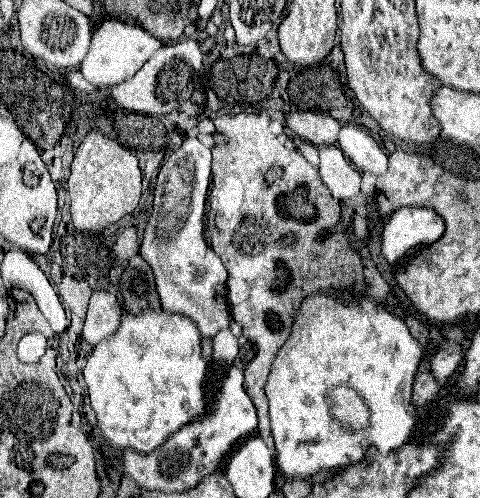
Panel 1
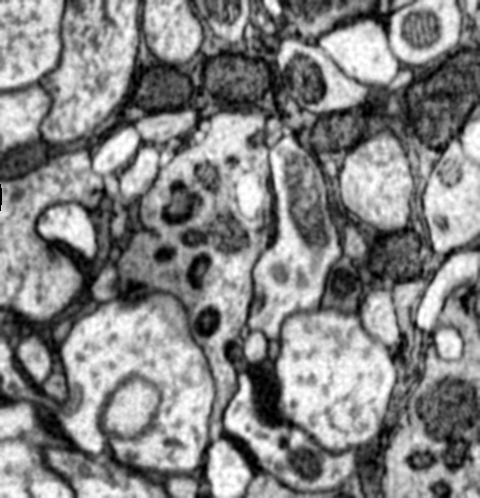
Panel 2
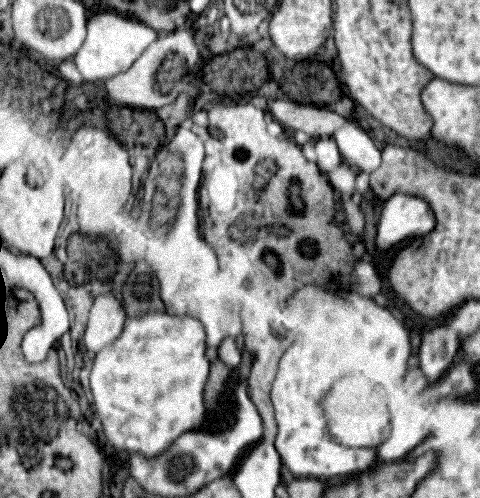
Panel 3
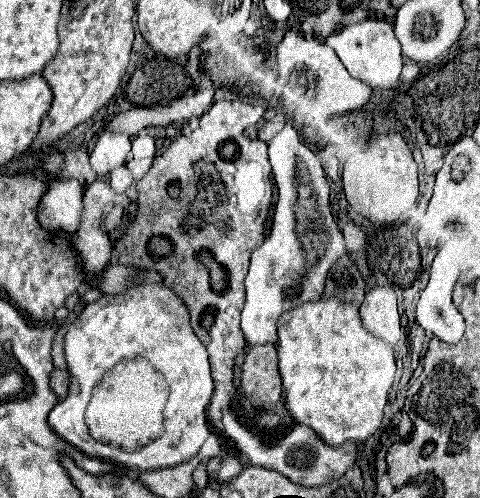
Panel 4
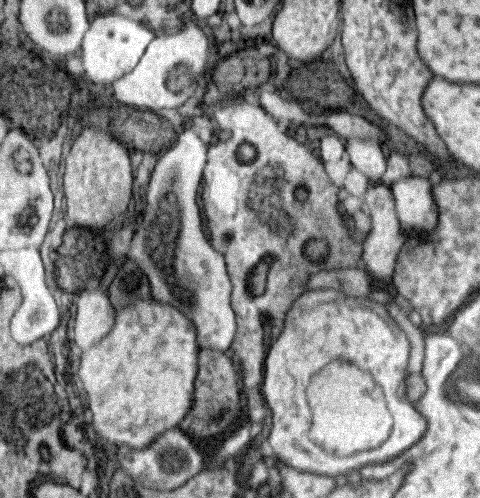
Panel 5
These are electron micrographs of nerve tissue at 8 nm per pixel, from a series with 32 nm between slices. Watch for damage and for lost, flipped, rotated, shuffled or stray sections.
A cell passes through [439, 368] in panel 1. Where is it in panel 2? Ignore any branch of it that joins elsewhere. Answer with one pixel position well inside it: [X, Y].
[34, 355]

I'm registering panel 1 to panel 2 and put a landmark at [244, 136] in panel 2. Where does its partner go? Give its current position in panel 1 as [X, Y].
[235, 136]

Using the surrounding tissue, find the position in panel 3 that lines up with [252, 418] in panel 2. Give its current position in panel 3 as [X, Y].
[233, 423]

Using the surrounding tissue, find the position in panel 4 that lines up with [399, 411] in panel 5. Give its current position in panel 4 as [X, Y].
[76, 407]

